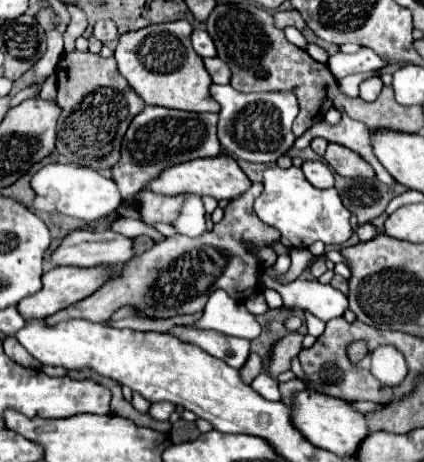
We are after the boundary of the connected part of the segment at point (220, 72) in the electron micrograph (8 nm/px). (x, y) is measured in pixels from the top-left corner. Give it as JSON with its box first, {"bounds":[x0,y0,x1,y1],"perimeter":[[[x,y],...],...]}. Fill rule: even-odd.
{"bounds":[205,57,231,85],"perimeter":[[[213,57],[213,59],[205,59],[205,67],[213,79],[213,83],[219,83],[219,85],[225,85],[229,83],[229,77],[231,77],[231,69],[229,65],[225,65],[225,61],[221,61],[219,57]]]}

